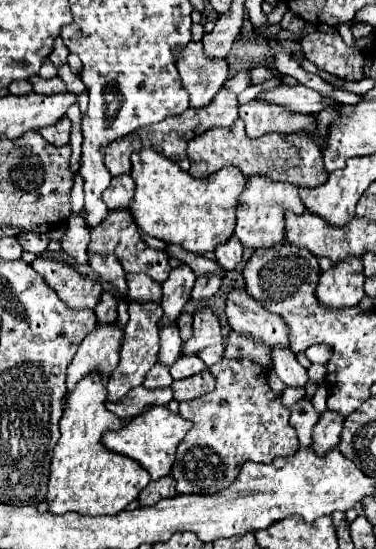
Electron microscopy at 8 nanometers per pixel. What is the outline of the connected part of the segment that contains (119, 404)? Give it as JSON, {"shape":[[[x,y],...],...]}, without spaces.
{"shape":[[[140,385],[132,391],[128,391],[128,395],[124,395],[124,399],[118,399],[114,403],[106,401],[106,409],[112,411],[114,415],[118,415],[120,419],[128,419],[128,417],[136,417],[144,405],[168,405],[170,399],[172,399],[170,387],[150,391]]]}

